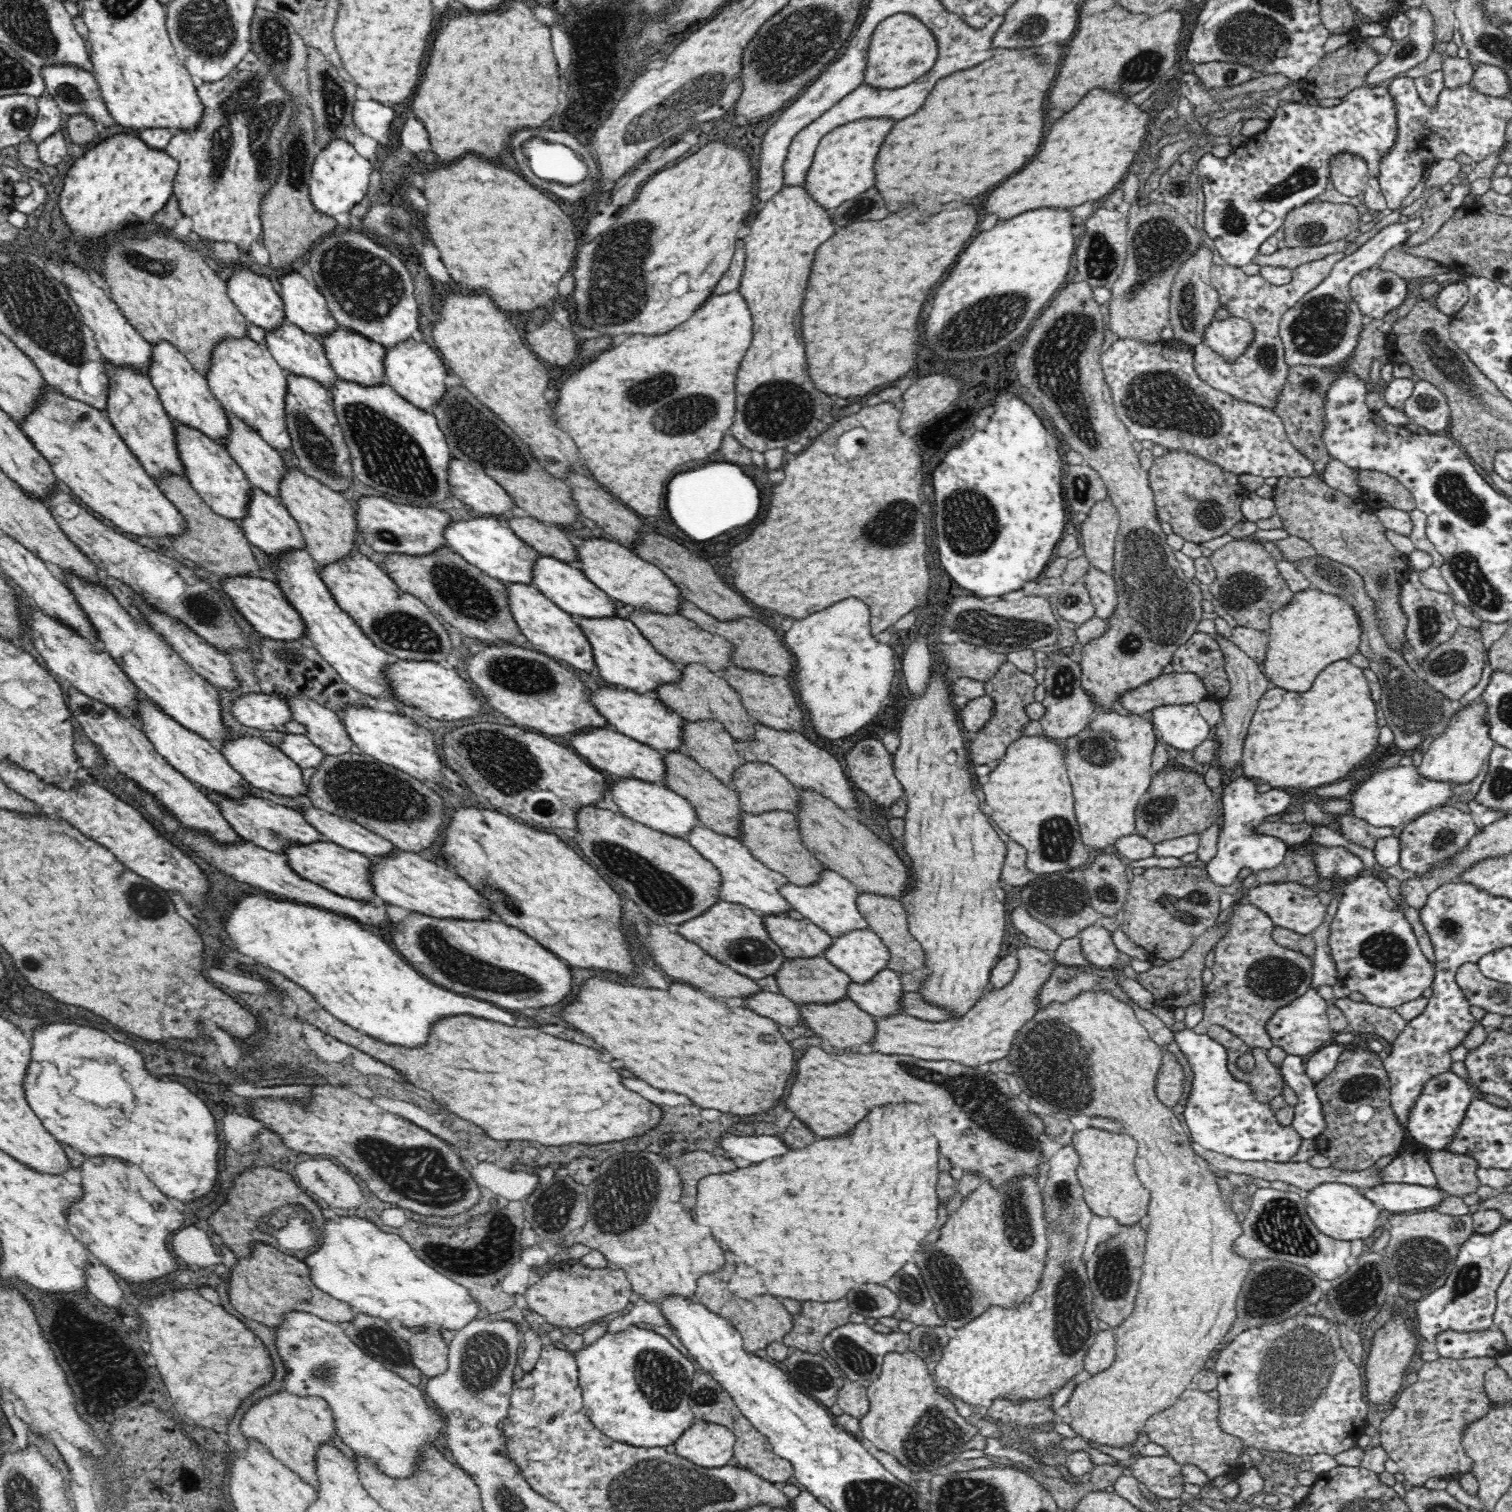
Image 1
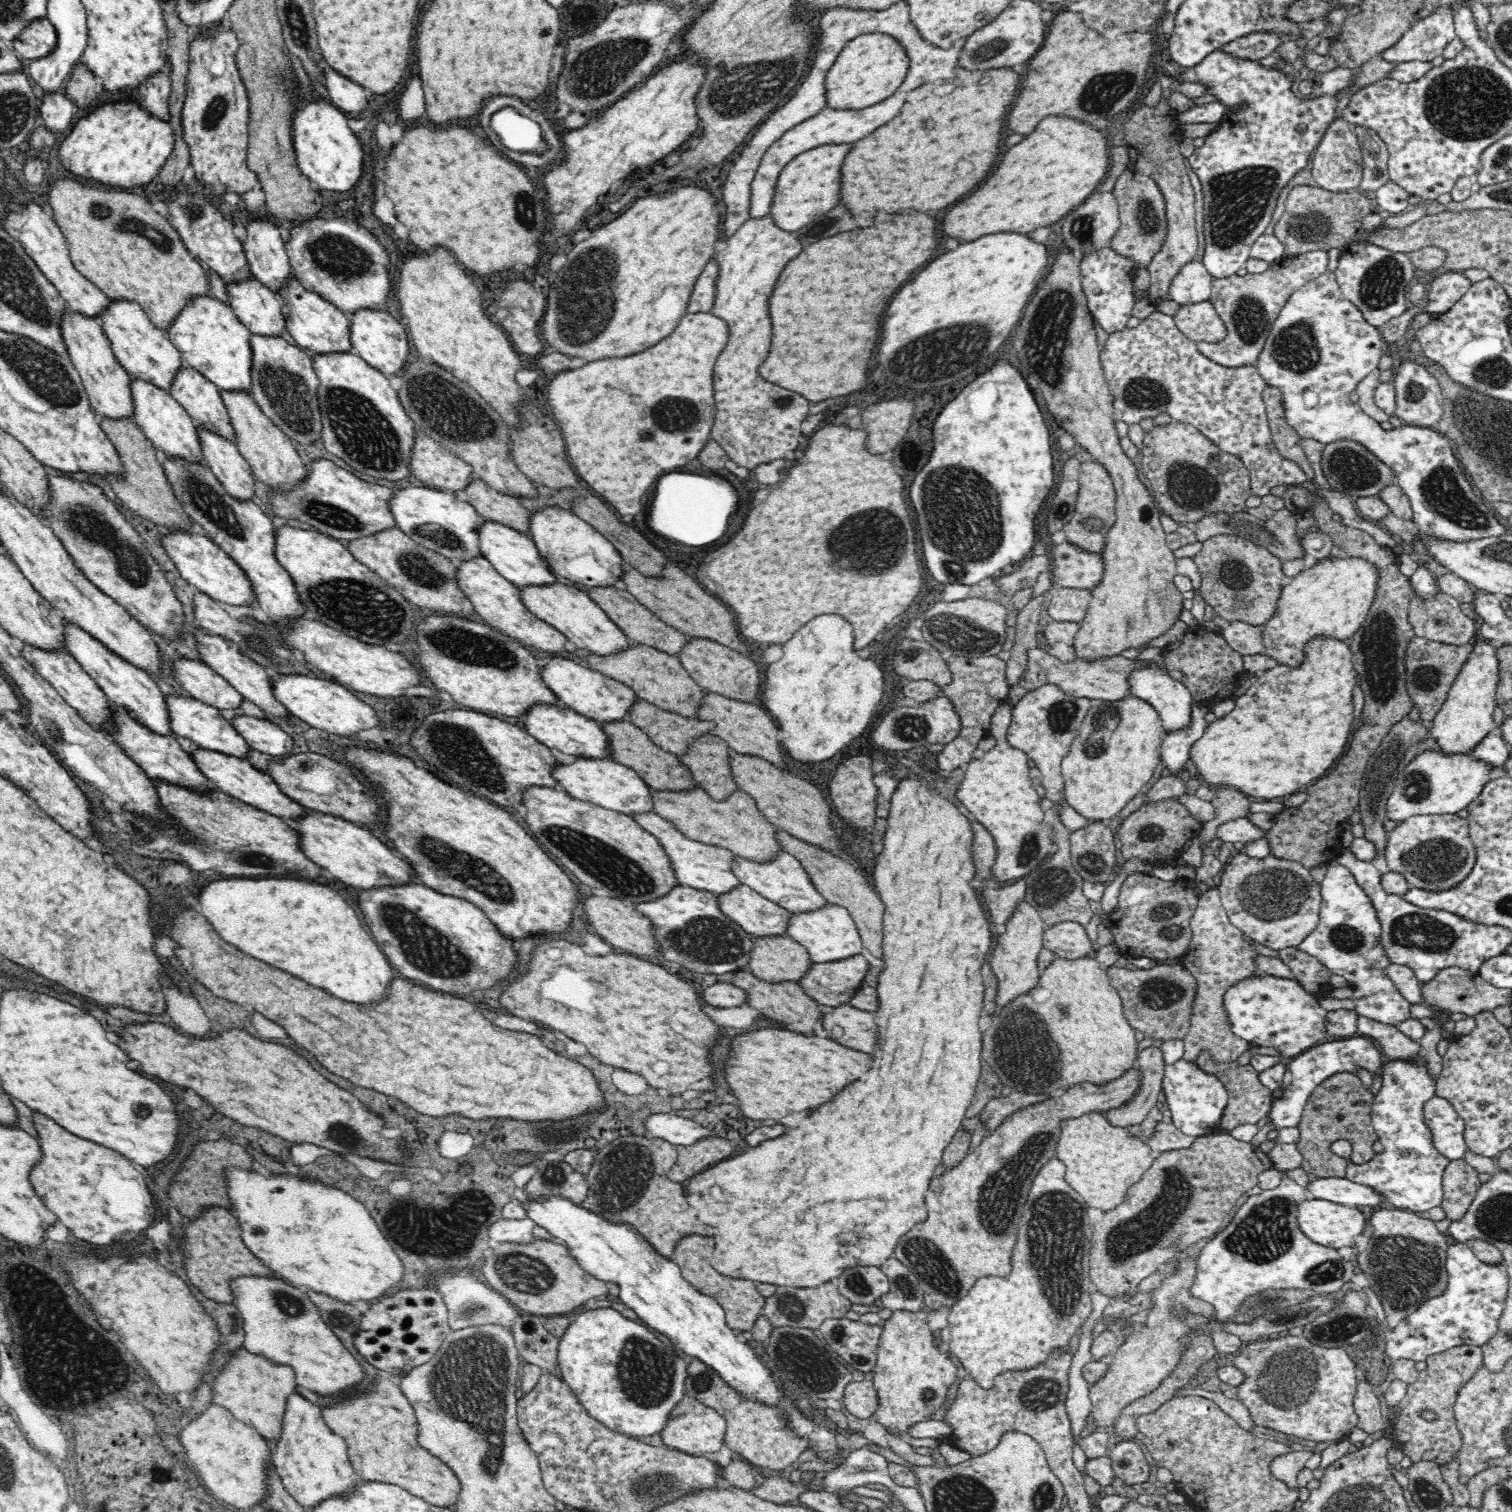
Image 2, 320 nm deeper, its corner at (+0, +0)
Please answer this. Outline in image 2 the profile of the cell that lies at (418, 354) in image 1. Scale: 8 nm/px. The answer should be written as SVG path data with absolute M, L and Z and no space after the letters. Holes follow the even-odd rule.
M359 309L349 315L350 345L352 352L361 356L367 364L379 372L394 375L406 364L408 358L408 334L404 326L386 310Z

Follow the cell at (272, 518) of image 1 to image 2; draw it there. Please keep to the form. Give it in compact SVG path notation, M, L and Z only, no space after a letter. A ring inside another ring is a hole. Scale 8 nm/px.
M196 426L204 462L234 498L251 500L254 496L254 475L234 441L207 428Z

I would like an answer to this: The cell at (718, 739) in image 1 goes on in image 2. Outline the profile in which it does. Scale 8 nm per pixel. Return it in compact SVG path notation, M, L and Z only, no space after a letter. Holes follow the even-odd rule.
M638 697L630 706L626 720L638 726L654 745L674 755L687 752L692 740L709 733L715 726L699 717L679 716Z

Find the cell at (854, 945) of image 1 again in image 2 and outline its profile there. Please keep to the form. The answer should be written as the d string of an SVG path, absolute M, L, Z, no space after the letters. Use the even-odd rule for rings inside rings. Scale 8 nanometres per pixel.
M829 902L816 910L790 912L784 934L792 937L806 948L808 957L814 963L834 962L834 960L856 956L856 954L860 955L860 948L863 944L848 909Z

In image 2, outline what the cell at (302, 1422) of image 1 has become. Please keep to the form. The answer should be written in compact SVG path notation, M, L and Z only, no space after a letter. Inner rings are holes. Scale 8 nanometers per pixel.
M243 1346L236 1348L222 1368L209 1372L212 1402L227 1408L238 1420L254 1427L261 1436L276 1441L282 1432L282 1416L288 1394L295 1392L296 1375L285 1364L276 1364L261 1354L252 1354Z

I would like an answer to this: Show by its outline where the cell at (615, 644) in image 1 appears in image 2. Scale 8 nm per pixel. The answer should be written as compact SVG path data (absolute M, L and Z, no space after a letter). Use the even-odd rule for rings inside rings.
M560 581L538 584L538 586L532 584L532 586L516 587L522 605L534 616L558 629L566 638L574 642L578 649L596 656L608 656L628 648L631 641L624 635L622 629L610 620L610 617L594 602L594 599L590 599L586 592Z

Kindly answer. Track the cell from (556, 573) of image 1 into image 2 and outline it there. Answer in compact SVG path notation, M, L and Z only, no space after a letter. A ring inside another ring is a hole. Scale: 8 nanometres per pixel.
M485 518L484 524L476 530L476 533L478 533L481 556L488 560L492 567L512 584L516 586L532 586L532 584L538 586L538 584L557 582L552 575L552 570L548 568L548 563L540 555L534 541L527 534Z

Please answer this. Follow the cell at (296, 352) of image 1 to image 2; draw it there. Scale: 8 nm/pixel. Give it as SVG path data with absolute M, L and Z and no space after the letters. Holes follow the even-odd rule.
M254 275L232 284L224 282L228 306L250 332L280 336L286 328L282 298Z

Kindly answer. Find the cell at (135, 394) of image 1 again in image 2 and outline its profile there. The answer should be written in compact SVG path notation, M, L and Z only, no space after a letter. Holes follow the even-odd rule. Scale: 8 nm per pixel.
M66 310L60 316L60 336L66 345L66 354L71 364L81 377L92 410L98 416L107 416L107 418L132 417L134 403L130 393L131 378L112 354L100 321L81 312Z

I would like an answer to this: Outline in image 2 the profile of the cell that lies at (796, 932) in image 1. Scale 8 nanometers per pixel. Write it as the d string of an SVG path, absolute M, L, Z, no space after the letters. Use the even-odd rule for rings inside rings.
M745 884L714 895L720 911L751 935L780 936L786 932L790 911L760 896Z

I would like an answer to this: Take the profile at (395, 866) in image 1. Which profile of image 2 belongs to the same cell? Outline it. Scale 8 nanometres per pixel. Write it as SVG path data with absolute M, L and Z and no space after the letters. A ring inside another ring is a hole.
M311 809L292 819L296 821L293 829L298 835L302 853L324 871L330 871L332 878L338 878L343 884L366 890L376 886L398 886L417 880L412 867L404 859L398 858L396 850L384 846L359 824Z

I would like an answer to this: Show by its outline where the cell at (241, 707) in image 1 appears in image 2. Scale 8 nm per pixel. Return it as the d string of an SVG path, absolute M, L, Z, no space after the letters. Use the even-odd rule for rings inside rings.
M183 656L174 658L171 660L170 672L179 686L189 692L192 698L204 704L209 704L219 709L219 711L224 710L224 708L236 708L242 702L243 696L224 677L220 676L208 665L200 662L200 660L188 660Z

